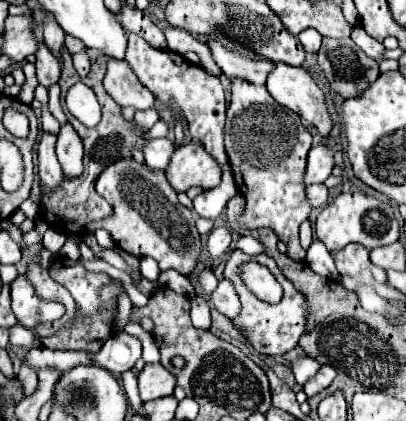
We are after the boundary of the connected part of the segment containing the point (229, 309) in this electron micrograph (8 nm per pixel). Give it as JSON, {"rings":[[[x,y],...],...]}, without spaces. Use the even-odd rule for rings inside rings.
{"rings":[[[221,280],[219,286],[215,288],[215,292],[211,294],[211,304],[217,312],[221,312],[223,316],[227,318],[233,318],[237,316],[241,304],[239,304],[239,298],[235,294],[235,288],[229,280]]]}

